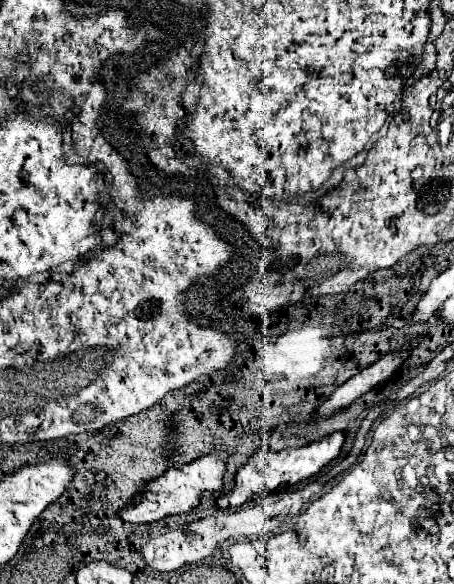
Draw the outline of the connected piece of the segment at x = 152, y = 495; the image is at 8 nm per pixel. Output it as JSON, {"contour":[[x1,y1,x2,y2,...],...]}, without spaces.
{"contour":[[217,444,209,454,201,456,201,458,197,458,197,460,193,460,181,468,167,470,163,476,151,480,147,484,145,492,135,498,135,504,131,504,123,512,119,512,119,516,127,522,141,524,141,522,155,522,155,520,161,520,161,518,171,516,171,514,183,514,183,512,197,508,205,492,211,492,211,494,223,492,223,486,225,486,223,476,225,476,227,460,231,456,233,456,233,452,227,446]]}

